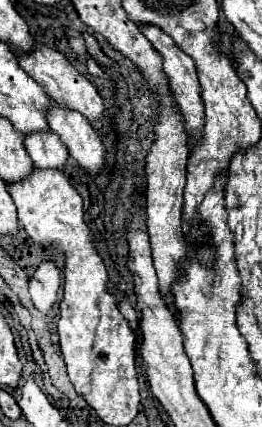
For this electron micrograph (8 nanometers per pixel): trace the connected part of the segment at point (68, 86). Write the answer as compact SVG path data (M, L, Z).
M40 45L40 47L34 47L34 51L32 51L30 55L20 55L18 61L20 61L20 65L24 67L24 71L26 71L38 85L42 85L44 91L46 91L54 101L58 101L58 103L62 103L62 105L66 105L66 107L70 107L70 109L74 109L74 111L80 111L88 121L96 121L96 119L102 117L104 101L102 101L102 97L98 95L96 87L94 87L86 77L82 77L82 75L78 73L78 69L76 69L72 63L68 63L68 59L66 59L62 53L58 53L58 51L50 49L50 47Z

